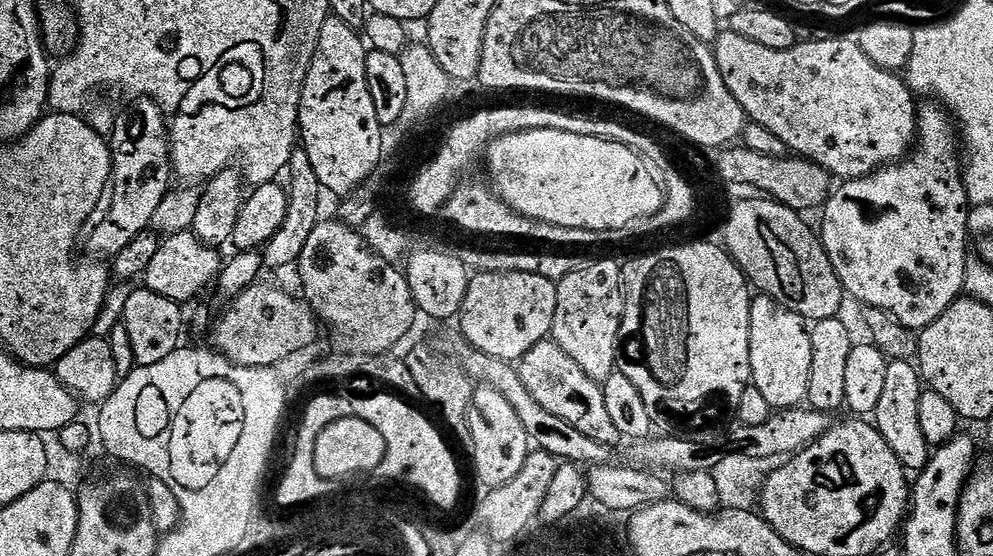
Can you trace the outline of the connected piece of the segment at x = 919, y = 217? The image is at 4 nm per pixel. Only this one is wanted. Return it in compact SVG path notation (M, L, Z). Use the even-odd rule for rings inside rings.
M936 102L921 103L916 113L916 122L918 135L909 155L905 156L903 160L896 161L895 164L885 164L884 167L876 172L871 172L868 176L857 180L845 180L829 195L822 205L824 217L820 220L820 228L818 224L818 235L842 282L845 293L851 299L853 296L854 299L861 300L861 305L889 312L895 320L902 322L902 326L913 330L923 330L931 326L955 300L961 299L964 292L964 275L970 259L970 253L968 253L968 240L970 241L968 209L970 205L962 171L962 144L958 139L957 125L954 123L953 117L948 115L948 109Z

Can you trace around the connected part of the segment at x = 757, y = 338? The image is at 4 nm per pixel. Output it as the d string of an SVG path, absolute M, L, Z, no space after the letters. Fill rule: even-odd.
M757 295L750 310L751 387L766 397L774 410L799 408L807 401L810 386L809 321L779 304L772 296Z

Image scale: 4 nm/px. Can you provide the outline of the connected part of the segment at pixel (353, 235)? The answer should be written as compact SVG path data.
M336 218L325 219L314 226L302 249L299 268L304 303L325 329L332 328L345 353L358 356L391 353L395 349L392 347L418 319L405 273L365 246L357 229Z

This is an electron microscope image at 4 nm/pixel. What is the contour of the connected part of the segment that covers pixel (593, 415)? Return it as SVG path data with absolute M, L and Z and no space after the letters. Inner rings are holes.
M551 338L538 342L538 346L529 350L519 360L518 371L522 385L526 386L526 390L538 405L542 406L542 410L549 411L563 422L568 422L579 433L593 439L594 442L609 446L621 443L621 434L614 427L610 413L606 410L603 387L586 375L578 366L578 362L574 362L570 354L566 354L566 350L559 348Z

